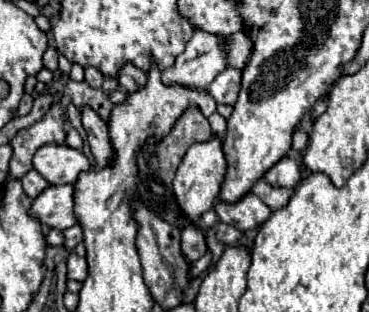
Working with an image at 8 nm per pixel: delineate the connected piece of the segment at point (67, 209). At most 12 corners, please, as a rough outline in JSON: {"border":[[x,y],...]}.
{"border":[[73,185],[43,189],[29,217],[51,229],[77,223]]}

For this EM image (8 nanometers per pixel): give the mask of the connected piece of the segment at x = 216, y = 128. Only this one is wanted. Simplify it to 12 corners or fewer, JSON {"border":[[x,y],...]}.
{"border":[[217,111],[209,117],[215,135],[225,135],[227,119]]}

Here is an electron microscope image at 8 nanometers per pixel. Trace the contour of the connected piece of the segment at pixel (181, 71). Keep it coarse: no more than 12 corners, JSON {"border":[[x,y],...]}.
{"border":[[195,31],[163,71],[167,85],[207,85],[227,67],[223,37]]}

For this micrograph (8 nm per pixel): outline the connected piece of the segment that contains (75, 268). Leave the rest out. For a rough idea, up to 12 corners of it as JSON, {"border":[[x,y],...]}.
{"border":[[67,257],[67,279],[83,281],[87,277],[85,257]]}

